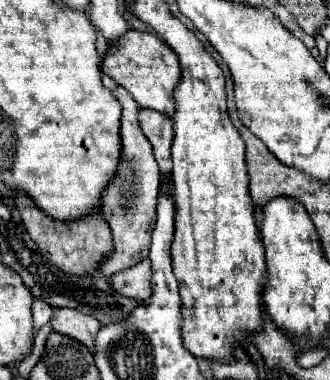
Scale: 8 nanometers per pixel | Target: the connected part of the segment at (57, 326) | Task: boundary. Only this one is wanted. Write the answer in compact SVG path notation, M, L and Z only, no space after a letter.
M62 308L62 310L54 310L52 326L54 326L54 332L80 340L80 344L84 344L90 352L96 352L94 338L96 338L96 332L102 328L96 318L76 310Z

